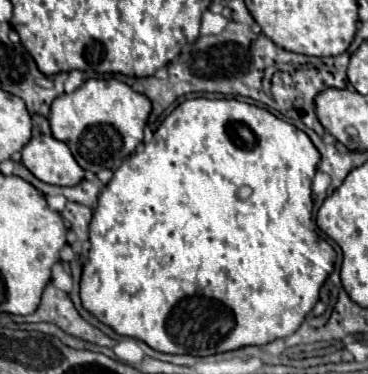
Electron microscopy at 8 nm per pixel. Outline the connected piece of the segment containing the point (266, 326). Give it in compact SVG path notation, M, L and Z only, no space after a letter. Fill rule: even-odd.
M189 99L183 101L153 133L153 139L145 143L141 151L135 151L115 173L113 179L105 185L99 195L99 205L93 211L89 225L91 251L89 259L83 265L81 275L81 301L87 311L91 311L99 321L109 325L119 335L135 337L147 343L151 349L161 353L187 353L187 355L215 355L245 345L265 345L273 339L287 337L303 323L305 315L313 309L319 299L319 289L333 271L335 251L333 247L317 233L313 221L313 201L311 201L311 181L317 173L321 153L311 143L311 139L299 131L295 125L275 117L267 109L241 103L237 99ZM239 187L251 187L253 193L249 199L239 199Z

